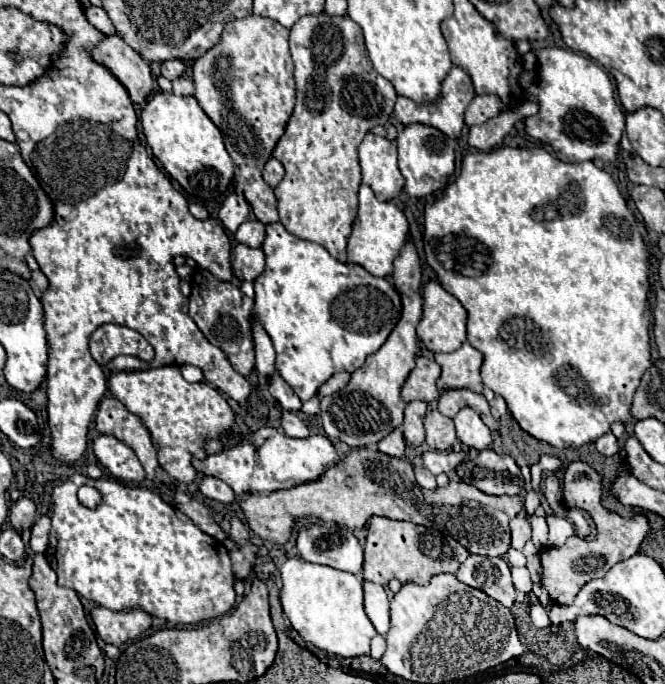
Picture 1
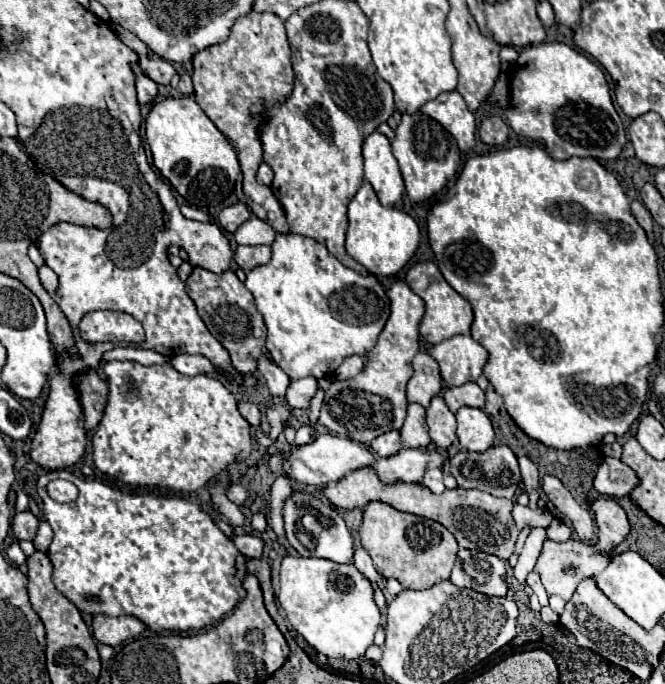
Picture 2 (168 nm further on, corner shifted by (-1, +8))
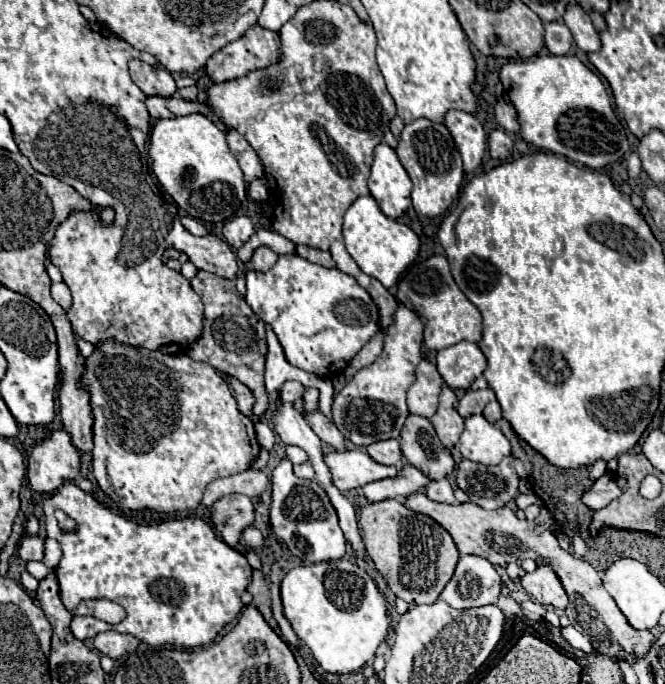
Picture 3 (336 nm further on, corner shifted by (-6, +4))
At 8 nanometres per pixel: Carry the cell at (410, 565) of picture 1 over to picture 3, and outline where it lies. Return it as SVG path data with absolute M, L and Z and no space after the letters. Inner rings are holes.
M383 500L361 508L359 526L363 528L367 556L397 598L409 604L433 604L439 598L459 560L455 542L441 524L409 510L401 500Z

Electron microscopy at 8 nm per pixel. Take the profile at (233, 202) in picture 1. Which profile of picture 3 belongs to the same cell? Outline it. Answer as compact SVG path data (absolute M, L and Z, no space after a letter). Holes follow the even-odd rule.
M239 216L233 220L227 220L223 226L223 236L227 240L229 246L233 246L233 250L239 250L255 232L253 222L247 216Z

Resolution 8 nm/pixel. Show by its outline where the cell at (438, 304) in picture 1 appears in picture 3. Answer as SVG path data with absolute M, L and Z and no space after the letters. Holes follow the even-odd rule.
M441 254L409 266L397 284L395 298L399 304L407 306L423 320L425 324L423 342L429 350L443 350L461 340L469 340L469 342L481 340L481 334L483 334L481 312L457 288L449 270L449 262Z

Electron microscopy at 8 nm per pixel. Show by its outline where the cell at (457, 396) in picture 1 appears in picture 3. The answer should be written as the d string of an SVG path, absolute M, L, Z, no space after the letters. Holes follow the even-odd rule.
M467 390L463 396L461 396L461 400L459 400L459 408L457 408L457 412L463 416L463 418L469 418L469 416L473 416L473 414L481 414L483 412L483 408L485 408L485 404L487 402L491 402L491 400L495 400L495 394L493 394L493 390Z

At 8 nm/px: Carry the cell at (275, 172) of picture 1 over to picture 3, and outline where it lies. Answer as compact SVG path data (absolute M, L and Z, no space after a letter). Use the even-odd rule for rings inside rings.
M259 178L259 180L253 180L249 184L249 196L255 200L255 202L265 202L269 198L269 184L265 178Z

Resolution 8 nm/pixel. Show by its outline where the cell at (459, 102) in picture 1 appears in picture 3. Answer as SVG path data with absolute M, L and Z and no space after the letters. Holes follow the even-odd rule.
M451 110L445 116L445 126L449 128L455 146L463 158L463 170L465 174L471 174L473 170L479 168L485 144L487 144L487 134L479 120L473 114Z

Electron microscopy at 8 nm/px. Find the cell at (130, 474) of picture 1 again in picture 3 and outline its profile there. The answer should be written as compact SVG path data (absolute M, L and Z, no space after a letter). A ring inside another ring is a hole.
M105 340L95 346L95 352L89 358L85 358L81 386L89 392L93 412L93 476L105 494L115 494L117 504L123 510L149 510L157 514L195 510L201 504L209 482L251 468L261 450L253 422L239 412L237 402L229 392L229 384L213 366L191 360L187 354L171 356L159 350L141 348L135 352L129 344ZM141 364L153 364L153 368L141 374Z

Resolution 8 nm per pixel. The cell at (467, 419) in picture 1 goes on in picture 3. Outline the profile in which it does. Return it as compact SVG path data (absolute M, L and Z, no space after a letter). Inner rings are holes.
M469 416L465 420L465 430L457 446L463 458L491 466L511 454L509 440L483 416Z

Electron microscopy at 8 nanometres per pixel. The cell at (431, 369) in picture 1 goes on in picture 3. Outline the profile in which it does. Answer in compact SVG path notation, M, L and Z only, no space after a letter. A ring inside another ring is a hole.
M421 360L415 372L417 372L417 380L407 390L409 412L417 414L417 416L431 418L437 412L437 402L439 402L443 378L437 372L437 368L427 360Z

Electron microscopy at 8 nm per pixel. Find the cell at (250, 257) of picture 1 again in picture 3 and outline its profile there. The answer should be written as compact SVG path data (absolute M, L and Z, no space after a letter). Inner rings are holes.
M259 246L257 250L255 250L255 254L253 254L253 258L249 260L249 264L247 264L247 268L249 270L269 270L275 262L277 262L277 254L271 250L271 248L267 248L267 246Z

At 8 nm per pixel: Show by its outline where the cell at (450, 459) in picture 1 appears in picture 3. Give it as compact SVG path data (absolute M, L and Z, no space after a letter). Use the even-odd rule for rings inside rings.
M407 464L405 468L401 468L399 476L377 480L363 486L363 496L369 502L381 502L387 498L397 498L397 496L407 498L409 494L421 492L427 484L429 484L429 478L421 474L417 468L413 468L411 464Z

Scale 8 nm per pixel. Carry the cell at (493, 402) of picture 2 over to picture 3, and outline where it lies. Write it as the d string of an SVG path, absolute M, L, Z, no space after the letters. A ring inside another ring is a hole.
M497 400L489 402L489 404L485 406L485 410L483 410L483 416L485 416L491 424L495 424L497 420L501 420L501 406L499 406L499 402L497 402Z

